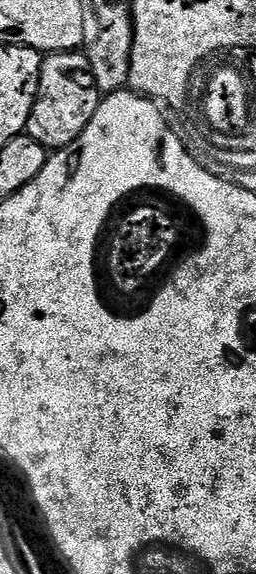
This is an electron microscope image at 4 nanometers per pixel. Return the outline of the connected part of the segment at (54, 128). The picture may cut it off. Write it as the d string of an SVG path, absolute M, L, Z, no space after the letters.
M61 51L51 53L43 60L41 77L39 78L39 92L33 105L33 113L27 122L26 134L31 135L48 149L68 147L76 137L85 129L85 125L91 123L93 113L97 113L101 93L93 81L93 73L89 69L89 61L86 54L79 51Z

